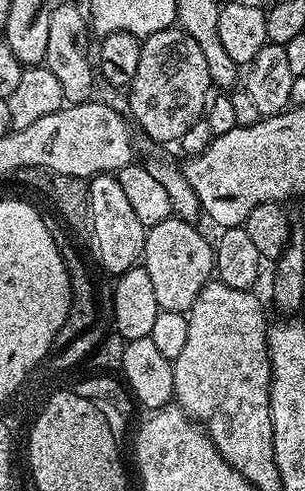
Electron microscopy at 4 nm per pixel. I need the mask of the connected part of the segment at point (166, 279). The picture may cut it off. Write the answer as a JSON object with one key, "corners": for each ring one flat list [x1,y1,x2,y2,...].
{"corners":[[171,215,147,228,141,264,148,271,148,279,152,279,152,291,161,311,186,313,192,303,196,303,196,295,200,295,202,288,212,280,215,272,214,245,198,227,177,215]]}

